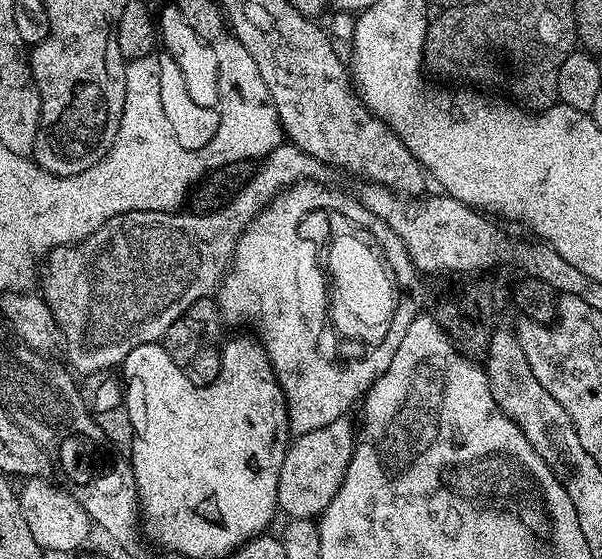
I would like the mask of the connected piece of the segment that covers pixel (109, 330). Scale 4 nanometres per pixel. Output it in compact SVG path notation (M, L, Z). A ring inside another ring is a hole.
M282 143L268 154L256 168L253 179L245 183L243 190L221 209L209 213L194 211L129 211L110 217L97 231L75 245L59 245L46 254L47 266L42 266L41 296L48 305L59 329L61 345L67 348L66 364L76 374L102 373L122 366L133 347L162 342L165 331L173 327L176 319L197 299L212 296L223 284L239 237L247 230L247 224L280 193L300 183L326 182L328 166L313 155L301 151L296 145Z

